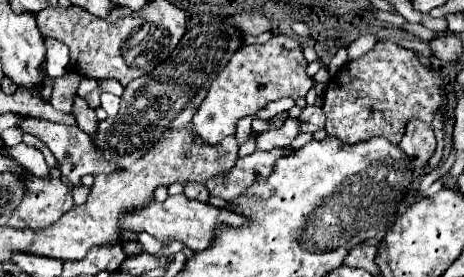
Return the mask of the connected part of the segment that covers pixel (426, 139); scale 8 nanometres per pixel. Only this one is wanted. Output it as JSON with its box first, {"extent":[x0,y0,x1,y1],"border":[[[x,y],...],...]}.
{"extent":[399,119,437,171],"border":[[[413,119],[409,125],[407,125],[407,133],[403,135],[399,147],[403,149],[403,153],[411,159],[411,165],[415,171],[423,169],[431,155],[435,153],[435,147],[437,147],[437,141],[435,141],[435,135],[433,135],[433,129],[417,119]]]}

